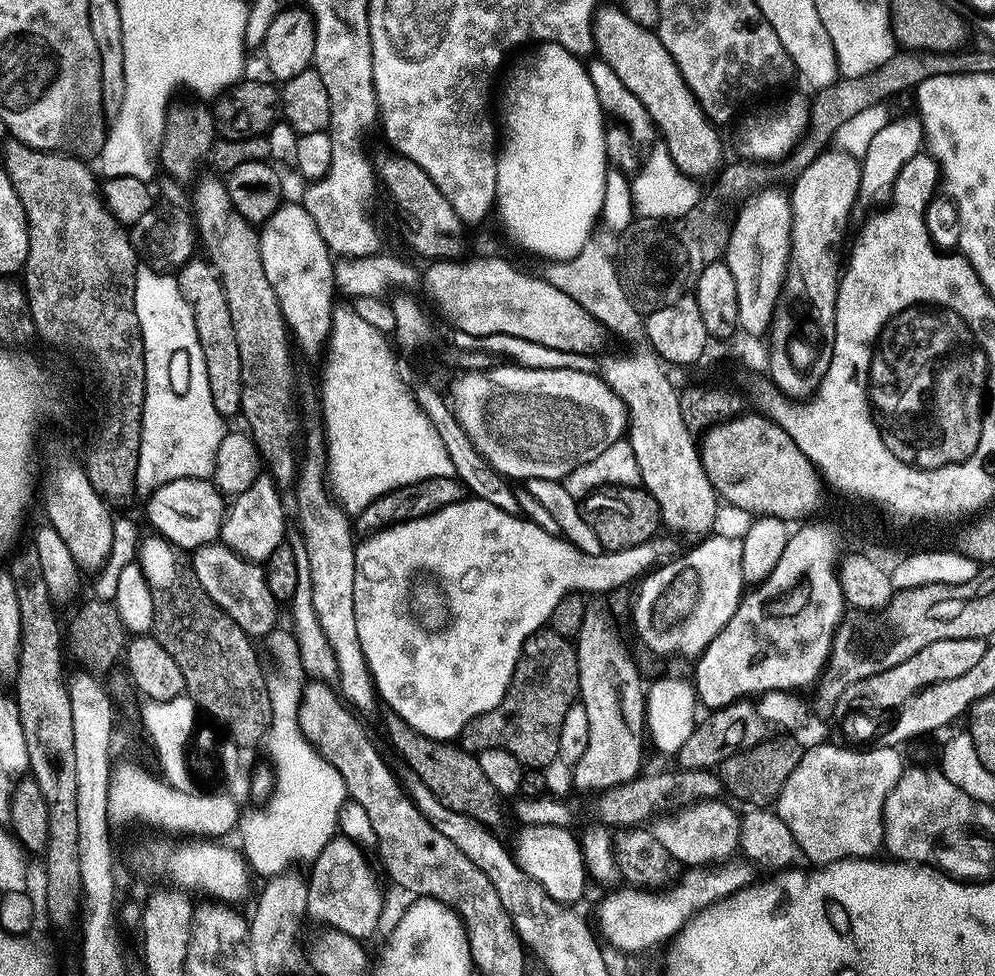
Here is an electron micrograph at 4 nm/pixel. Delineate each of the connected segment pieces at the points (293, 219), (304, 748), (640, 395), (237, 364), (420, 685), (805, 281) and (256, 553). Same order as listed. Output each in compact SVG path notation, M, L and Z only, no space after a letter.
M283 203L260 230L262 262L271 288L278 296L284 320L297 347L310 358L323 355L333 328L338 291L335 259L315 220L301 203Z
M277 628L266 638L266 644L279 666L268 684L274 722L264 743L272 758L275 790L265 805L266 810L245 811L241 815L238 836L242 838L242 854L259 879L289 884L292 881L287 876L290 868L300 863L315 863L325 848L337 839L342 812L350 797L342 774L322 758L301 730L300 706L308 675L301 662L297 637Z
M648 350L620 358L614 356L605 359L603 357L600 362L601 378L618 394L625 405L625 411L629 417L628 443L638 462L641 485L658 502L663 525L672 530L680 528L684 533L698 538L705 535L710 530L708 528L715 524L720 499L705 472L699 445L694 444L695 435L686 428L680 409L679 389L675 388L665 370L667 371L660 358Z
M193 258L187 265L179 269L176 276L177 284L186 302L194 312L194 323L198 326L198 342L202 342L202 354L205 355L206 373L210 378L210 394L214 398L214 406L218 414L225 418L231 416L239 417L241 415L240 407L242 406L242 350L238 350L238 334L234 334L234 318L230 318L230 310L226 302L226 290L220 280L220 275L216 273L211 263L204 258Z
M468 498L465 504L452 502L447 508L433 512L430 516L394 524L369 535L363 541L365 544L360 544L356 549L354 604L357 606L358 638L361 639L362 654L368 663L369 673L379 693L379 699L385 705L388 703L387 711L401 716L415 732L422 733L426 738L445 742L459 741L465 726L474 722L474 718L490 714L504 701L512 685L514 678L512 669L517 665L516 655L520 651L520 644L525 640L524 636L547 629L554 610L558 610L558 606L567 596L589 594L588 592L616 592L619 588L626 587L631 580L638 579L640 575L643 577L651 573L665 559L664 548L660 542L634 546L634 550L622 550L602 556L586 556L577 545L567 539L559 535L551 536L546 529L539 528L536 524L527 524L522 519L519 515L511 516L504 513L488 502Z
M828 150L817 158L812 166L790 188L794 226L792 227L792 265L788 268L786 288L796 296L805 296L812 307L812 324L828 334L836 331L836 299L840 293L842 279L842 260L836 257L836 251L844 240L844 231L848 228L848 219L852 210L857 209L862 186L861 161L850 153Z
M261 478L255 480L240 496L231 501L230 511L224 521L222 540L242 558L263 565L276 550L286 544L284 535L288 532L288 520L284 517L284 500L275 480Z

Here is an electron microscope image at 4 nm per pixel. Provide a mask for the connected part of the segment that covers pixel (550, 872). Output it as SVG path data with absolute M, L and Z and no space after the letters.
M527 826L520 830L518 844L514 847L515 862L530 879L565 906L573 906L586 894L590 875L586 867L579 837L569 828L554 826Z

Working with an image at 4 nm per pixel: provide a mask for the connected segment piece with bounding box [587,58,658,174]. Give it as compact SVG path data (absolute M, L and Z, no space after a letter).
M596 58L591 63L587 65L587 69L594 82L594 90L598 90L600 104L611 119L613 116L621 124L621 128L614 128L614 126L608 128L608 158L611 167L625 174L639 173L646 157L653 151L654 145L657 143L656 124L650 118L646 106L642 106L642 102L638 102L638 98L634 98L634 94L630 94L630 90L626 90L622 78L618 78L618 74L614 74L614 70L610 70L610 66L605 60Z

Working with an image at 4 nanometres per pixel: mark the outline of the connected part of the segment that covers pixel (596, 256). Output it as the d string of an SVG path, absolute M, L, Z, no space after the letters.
M589 242L582 253L572 260L549 263L546 279L556 289L574 298L594 319L603 324L611 335L614 333L628 340L642 338L645 335L645 319L641 311L633 306L632 300L625 294L613 257L611 260L605 248L596 243Z

